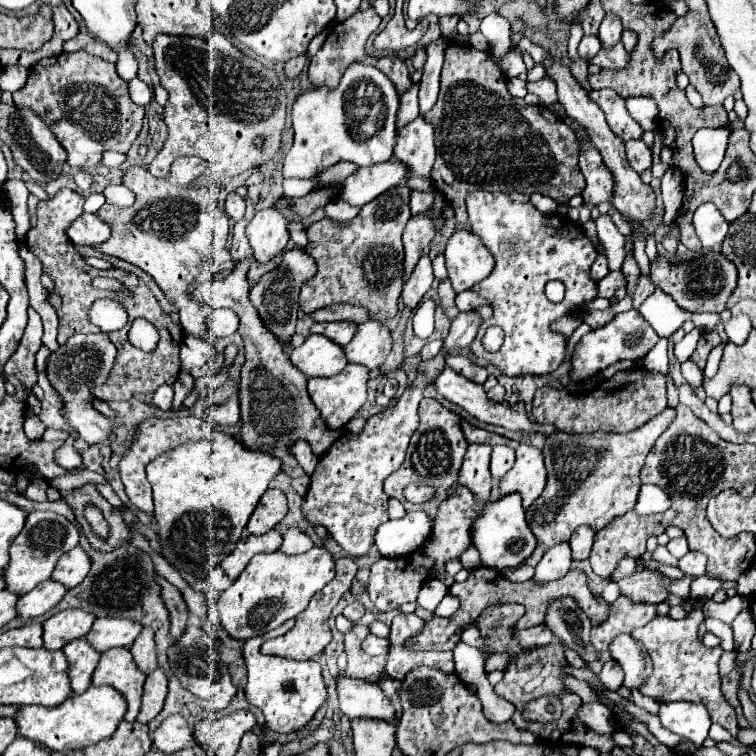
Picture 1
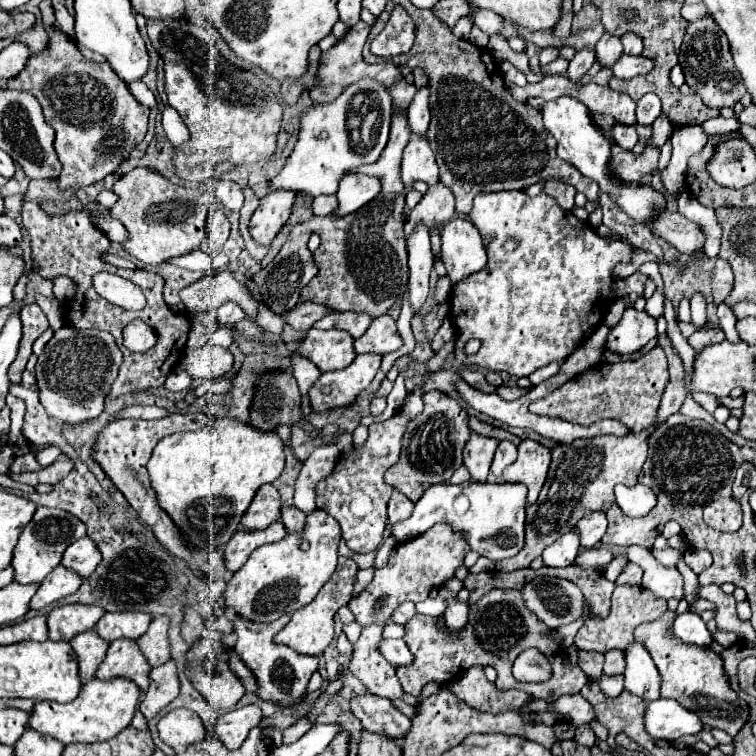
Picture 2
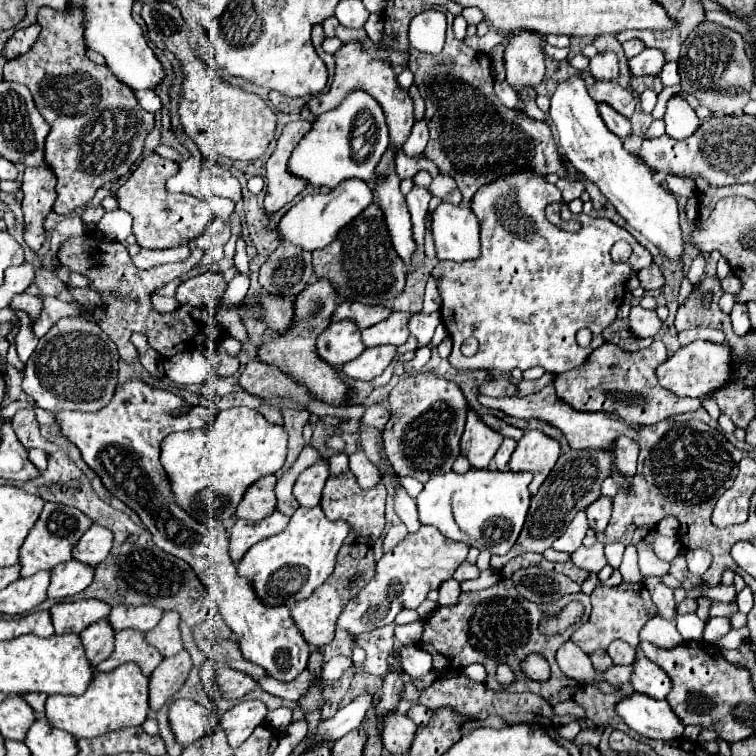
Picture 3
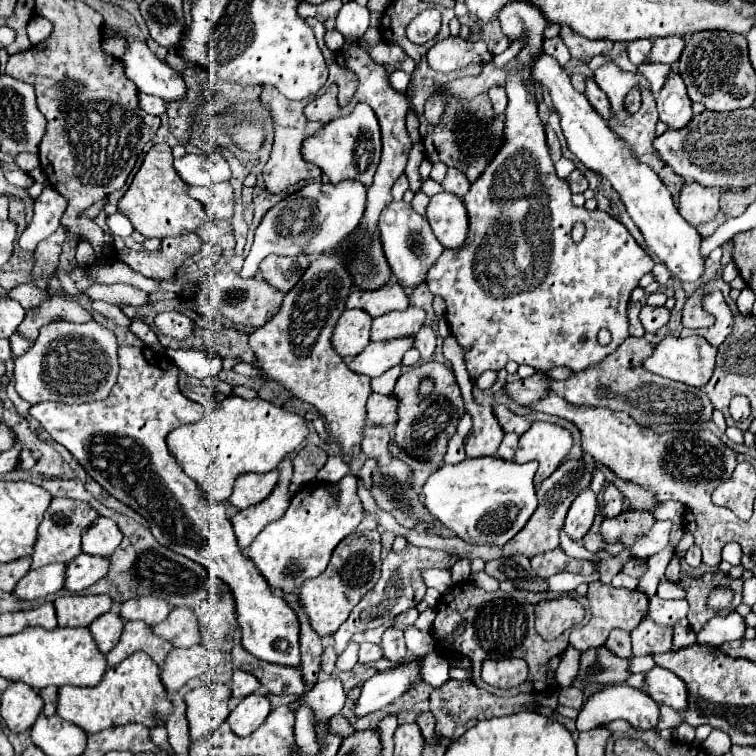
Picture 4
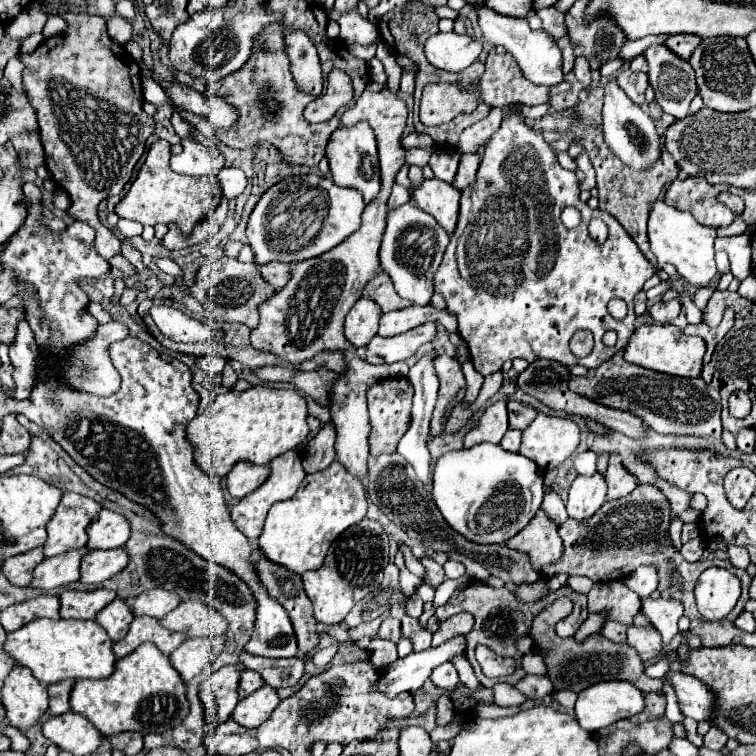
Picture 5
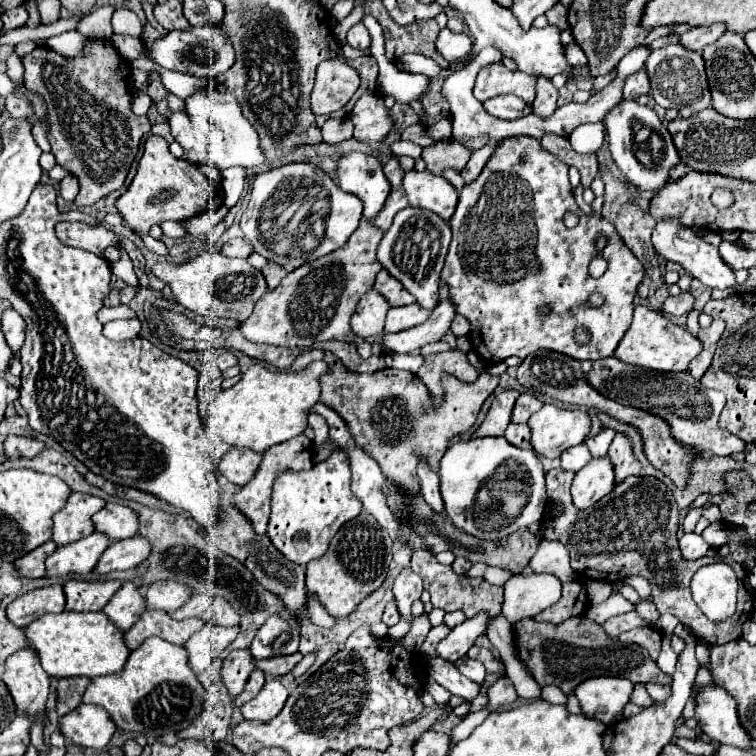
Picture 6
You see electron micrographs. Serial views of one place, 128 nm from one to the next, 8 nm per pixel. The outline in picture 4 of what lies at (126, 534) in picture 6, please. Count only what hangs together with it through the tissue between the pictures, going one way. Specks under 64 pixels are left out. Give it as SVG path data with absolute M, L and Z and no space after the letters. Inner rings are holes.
M98 516L94 524L84 530L82 552L94 556L110 556L122 542L122 532L118 524L106 516Z

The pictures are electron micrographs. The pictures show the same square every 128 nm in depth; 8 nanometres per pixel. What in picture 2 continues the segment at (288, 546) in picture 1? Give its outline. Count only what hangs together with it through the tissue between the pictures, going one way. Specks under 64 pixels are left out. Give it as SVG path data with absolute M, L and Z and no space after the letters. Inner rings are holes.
M282 504L282 518L280 518L286 526L288 532L298 532L298 528L304 526L304 520L306 520L306 514L302 510L298 510L296 506L288 506L288 504Z

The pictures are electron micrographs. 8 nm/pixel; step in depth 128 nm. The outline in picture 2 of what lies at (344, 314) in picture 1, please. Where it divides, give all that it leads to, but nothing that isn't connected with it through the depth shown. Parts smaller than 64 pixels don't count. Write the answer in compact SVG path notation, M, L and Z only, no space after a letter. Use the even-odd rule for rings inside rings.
M302 302L296 304L294 308L290 308L288 312L284 312L282 320L286 326L294 328L294 330L310 330L314 322L318 322L324 314L328 314L330 308L324 308L322 304L314 304L314 302Z

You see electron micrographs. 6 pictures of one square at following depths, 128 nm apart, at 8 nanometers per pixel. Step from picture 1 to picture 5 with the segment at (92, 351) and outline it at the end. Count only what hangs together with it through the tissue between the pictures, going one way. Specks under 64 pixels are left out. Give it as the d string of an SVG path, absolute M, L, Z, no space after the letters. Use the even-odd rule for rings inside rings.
M20 320L16 326L16 338L10 342L10 360L14 366L14 384L16 390L10 390L10 396L16 398L20 392L20 400L30 396L32 380L36 380L36 342L32 340L32 330L26 320ZM122 322L100 324L96 336L92 340L88 340L88 344L82 344L80 348L76 348L76 356L72 356L74 368L72 370L60 370L60 372L64 372L64 376L68 376L68 384L72 384L74 388L98 394L98 396L108 396L108 394L116 392L120 388L120 374L116 372L116 368L108 360L106 348L108 348L108 344L112 344L116 340L124 340L126 336L128 336L128 326Z

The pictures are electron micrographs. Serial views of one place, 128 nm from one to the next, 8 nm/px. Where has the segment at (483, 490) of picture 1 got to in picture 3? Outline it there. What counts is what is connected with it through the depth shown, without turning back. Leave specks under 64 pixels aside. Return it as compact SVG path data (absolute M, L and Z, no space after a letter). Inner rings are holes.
M472 408L468 410L468 420L460 446L462 446L462 454L470 460L472 466L488 468L498 446L502 444L502 438L504 436L500 436L488 424L484 424L482 418Z

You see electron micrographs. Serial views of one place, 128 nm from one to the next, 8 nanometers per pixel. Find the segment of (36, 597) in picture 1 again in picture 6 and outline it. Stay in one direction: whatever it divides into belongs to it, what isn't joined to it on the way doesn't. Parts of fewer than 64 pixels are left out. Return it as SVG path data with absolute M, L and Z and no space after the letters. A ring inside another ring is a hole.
M140 534L112 542L108 546L108 550L102 554L100 562L96 564L96 572L106 574L112 570L134 568L136 564L144 562L150 552L152 552L152 544L148 540L144 540L144 536L140 536Z

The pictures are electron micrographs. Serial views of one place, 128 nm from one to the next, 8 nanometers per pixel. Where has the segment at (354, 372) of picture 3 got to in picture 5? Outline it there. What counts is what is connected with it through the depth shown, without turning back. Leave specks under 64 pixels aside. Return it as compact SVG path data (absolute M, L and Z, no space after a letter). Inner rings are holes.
M436 322L422 324L420 328L412 328L400 336L376 336L366 346L366 360L370 364L376 364L376 360L384 364L406 360L414 356L422 344L432 342L434 336L436 336Z

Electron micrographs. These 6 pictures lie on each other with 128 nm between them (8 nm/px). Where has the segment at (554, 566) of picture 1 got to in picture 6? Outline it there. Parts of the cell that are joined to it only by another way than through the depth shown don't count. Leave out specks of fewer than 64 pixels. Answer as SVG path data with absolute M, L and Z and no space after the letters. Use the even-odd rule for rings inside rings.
M608 456L592 458L576 472L572 482L572 500L576 508L590 508L614 488L614 466Z

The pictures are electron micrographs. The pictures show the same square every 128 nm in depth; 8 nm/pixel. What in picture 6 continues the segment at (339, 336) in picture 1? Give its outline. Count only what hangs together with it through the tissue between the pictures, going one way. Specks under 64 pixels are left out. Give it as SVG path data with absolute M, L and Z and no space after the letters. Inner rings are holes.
M384 268L376 276L374 288L384 294L384 298L390 302L390 306L406 306L406 304L412 304L416 300L408 290L404 290L404 286L400 284L400 280L392 278L388 274L388 270L384 270Z

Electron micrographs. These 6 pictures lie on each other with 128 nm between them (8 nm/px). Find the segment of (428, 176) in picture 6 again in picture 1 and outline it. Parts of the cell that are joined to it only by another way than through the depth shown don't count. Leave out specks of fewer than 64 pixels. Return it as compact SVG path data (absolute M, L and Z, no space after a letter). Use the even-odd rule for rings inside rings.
M456 230L446 242L446 268L454 292L464 292L484 280L494 268L492 254L470 230Z

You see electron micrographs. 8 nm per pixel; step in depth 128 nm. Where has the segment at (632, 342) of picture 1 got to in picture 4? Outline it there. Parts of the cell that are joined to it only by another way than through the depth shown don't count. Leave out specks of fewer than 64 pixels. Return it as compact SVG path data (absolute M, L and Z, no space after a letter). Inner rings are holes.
M644 306L640 312L640 320L642 320L646 332L656 332L670 320L670 314L672 314L672 310L664 308L664 306L656 306L656 308Z

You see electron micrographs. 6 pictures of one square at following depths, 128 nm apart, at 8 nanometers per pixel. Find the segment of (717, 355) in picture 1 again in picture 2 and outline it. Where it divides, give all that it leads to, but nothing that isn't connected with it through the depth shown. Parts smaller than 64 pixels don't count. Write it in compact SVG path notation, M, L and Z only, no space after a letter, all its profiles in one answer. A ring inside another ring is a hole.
M722 302L720 308L718 308L718 322L722 324L722 330L726 334L726 340L738 344L740 342L740 336L736 332L736 316L734 316L732 308L726 302Z

